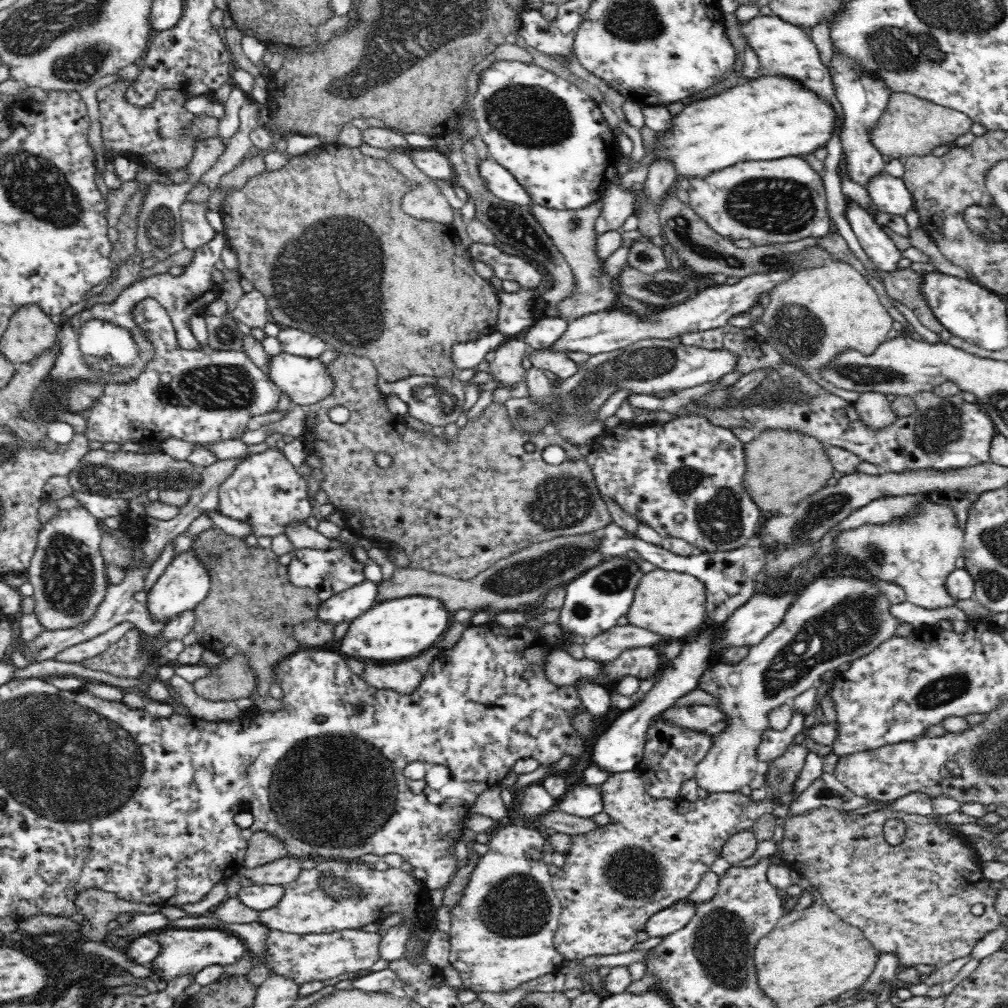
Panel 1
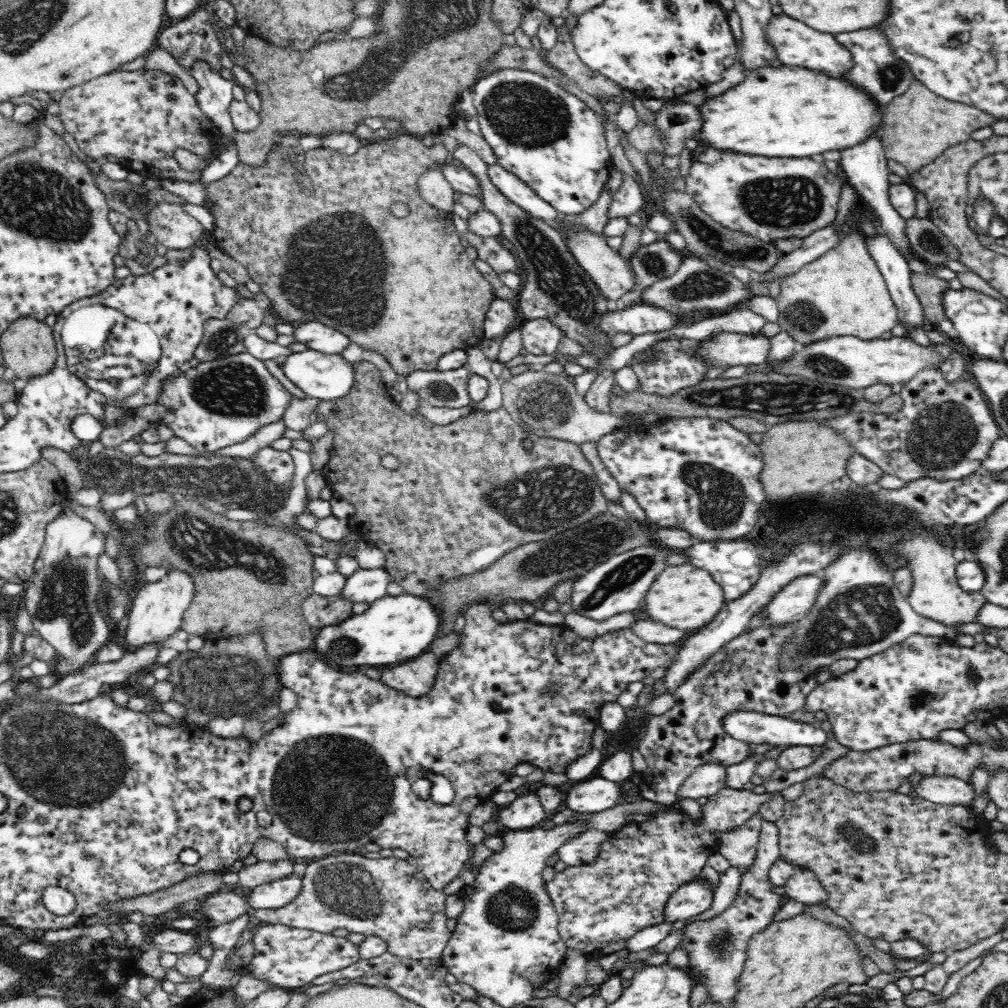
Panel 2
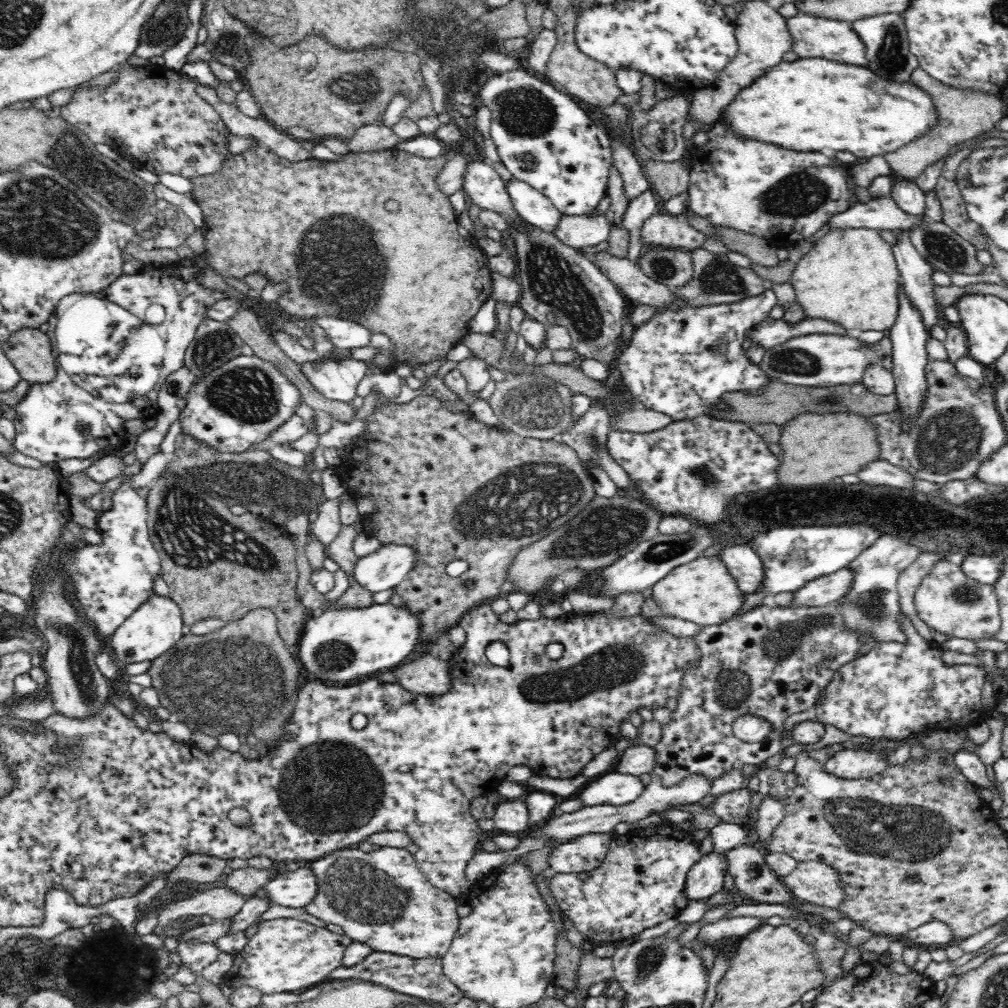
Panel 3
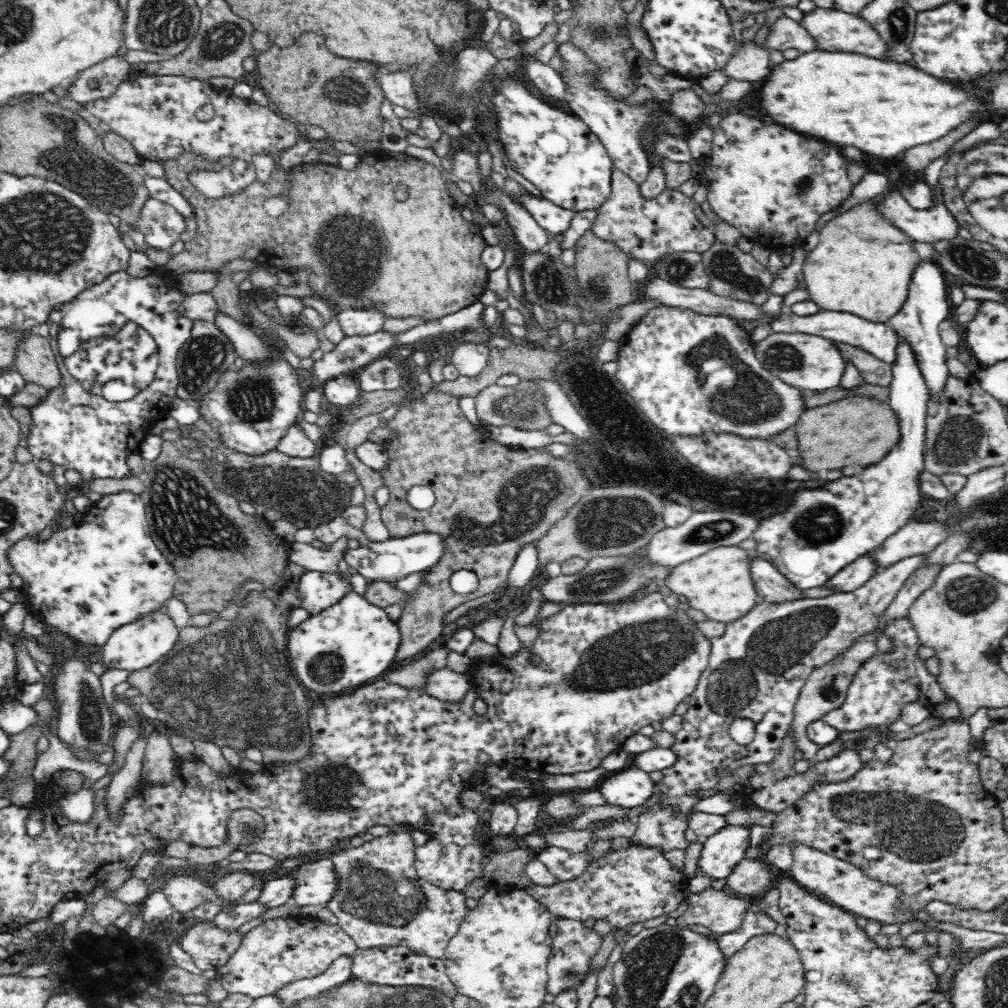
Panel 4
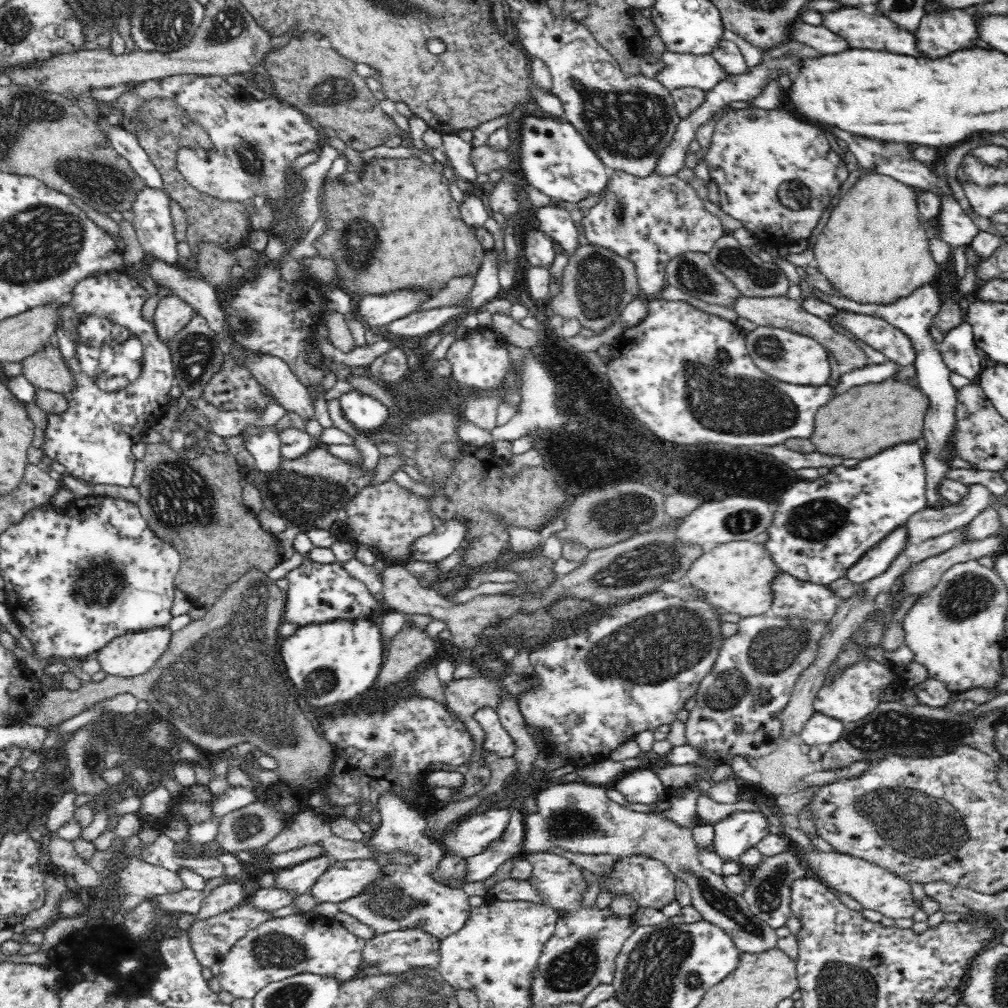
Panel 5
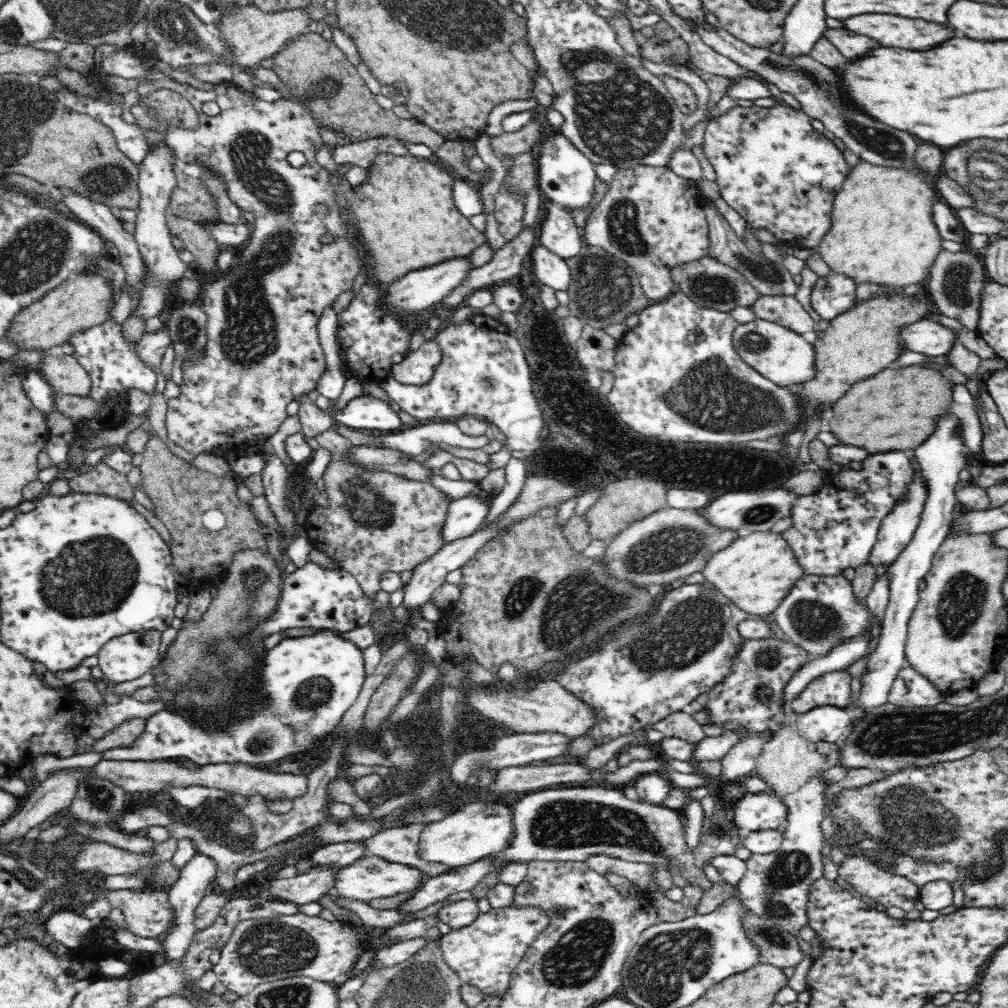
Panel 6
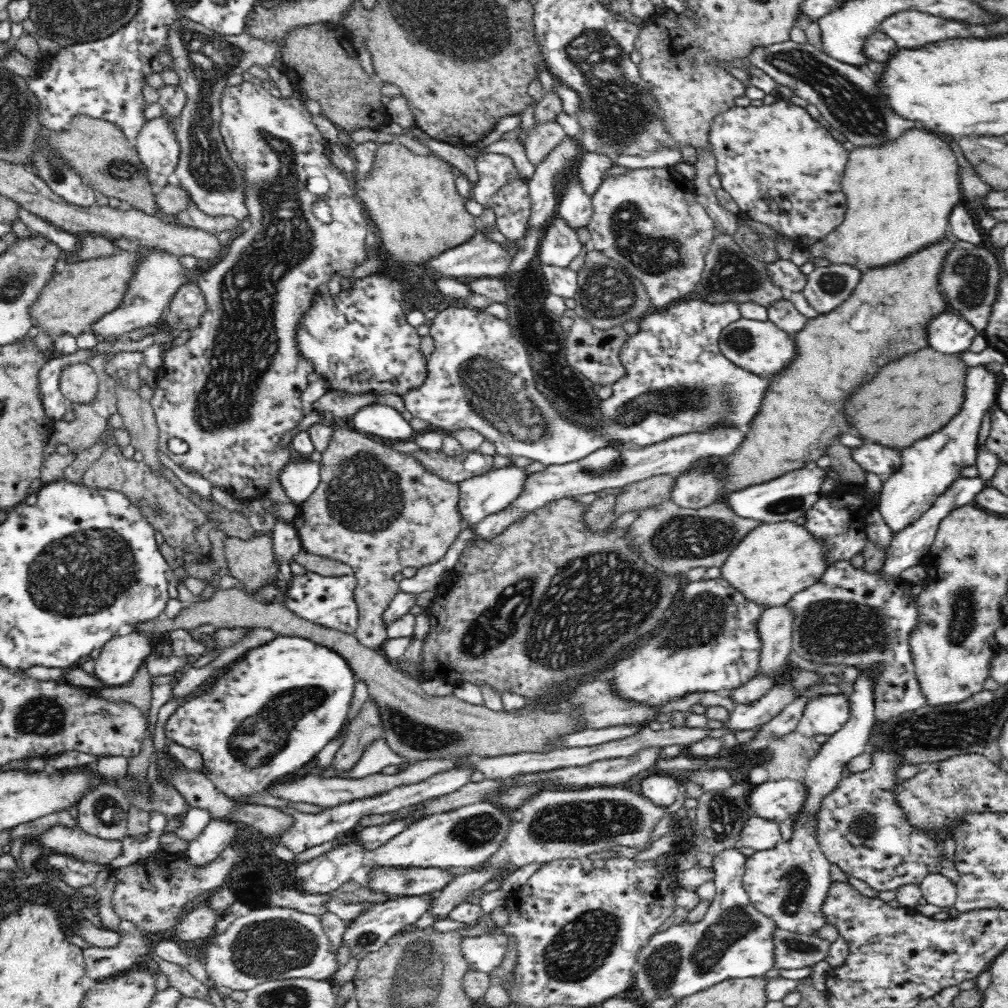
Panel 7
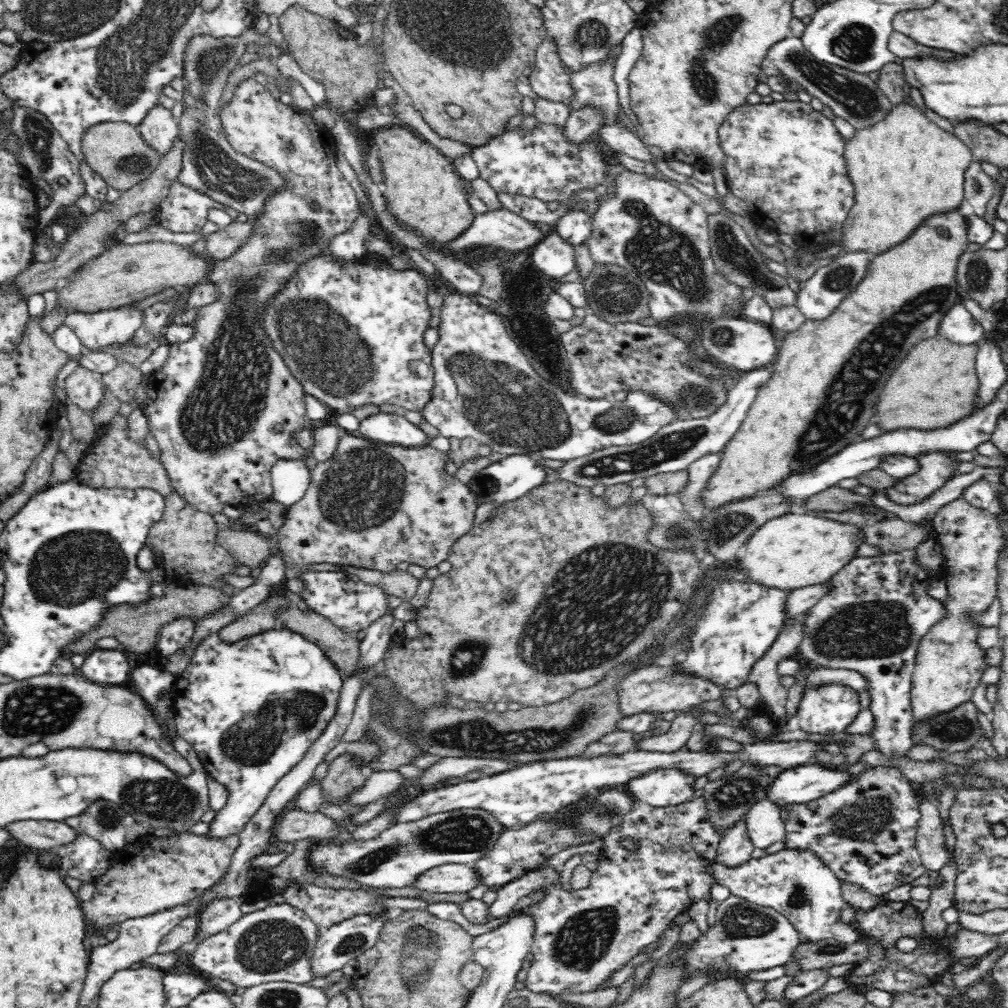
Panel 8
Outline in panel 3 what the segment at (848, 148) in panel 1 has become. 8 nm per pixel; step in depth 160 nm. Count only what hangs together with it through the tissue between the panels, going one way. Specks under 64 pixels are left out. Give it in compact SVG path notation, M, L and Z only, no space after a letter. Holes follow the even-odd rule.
M888 13L873 16L866 18L866 20L854 22L852 28L864 44L868 68L872 68L872 72L876 72L878 76L884 76L886 80L908 82L910 74L919 68L916 56L909 50L907 29L902 15ZM894 228L891 232L895 235L895 242L891 246L892 254L896 259L900 281L904 285L908 299L919 310L926 328L944 324L938 314L935 295L932 293L933 283L930 276L934 268L911 243L910 230Z

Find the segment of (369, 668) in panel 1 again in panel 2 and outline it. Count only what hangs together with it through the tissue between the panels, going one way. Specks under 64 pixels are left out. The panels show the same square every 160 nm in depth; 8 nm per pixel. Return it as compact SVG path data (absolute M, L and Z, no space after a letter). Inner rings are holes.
M425 652L406 663L381 668L378 680L408 696L424 696L434 684L440 659L433 653Z

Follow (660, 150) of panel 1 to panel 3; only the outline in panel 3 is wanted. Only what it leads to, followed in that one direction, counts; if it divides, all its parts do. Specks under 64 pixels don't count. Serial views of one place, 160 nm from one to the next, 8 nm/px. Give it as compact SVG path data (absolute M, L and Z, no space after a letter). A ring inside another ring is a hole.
M822 58L797 59L772 66L756 79L720 113L719 122L724 123L724 129L740 139L760 140L796 152L822 152L824 148L832 148L836 152L842 150L858 159L869 160L873 156L895 152L936 124L936 110L924 90L910 82L888 82L868 68Z

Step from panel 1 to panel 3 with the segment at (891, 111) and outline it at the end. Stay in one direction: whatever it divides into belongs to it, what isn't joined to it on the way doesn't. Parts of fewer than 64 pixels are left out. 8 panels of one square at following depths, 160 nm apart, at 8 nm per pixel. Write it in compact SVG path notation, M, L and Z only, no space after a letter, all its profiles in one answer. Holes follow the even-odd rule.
M918 68L912 72L912 82L928 92L932 98L932 104L936 104L938 112L938 126L928 128L928 132L920 138L910 140L910 143L900 146L895 152L884 155L893 171L901 174L907 180L915 180L929 166L943 160L950 154L952 147L960 142L966 142L981 133L990 130L995 124L1003 118L1001 99L991 94L979 94L979 92L963 92L956 88L951 88L946 84L941 84L935 78L928 75Z

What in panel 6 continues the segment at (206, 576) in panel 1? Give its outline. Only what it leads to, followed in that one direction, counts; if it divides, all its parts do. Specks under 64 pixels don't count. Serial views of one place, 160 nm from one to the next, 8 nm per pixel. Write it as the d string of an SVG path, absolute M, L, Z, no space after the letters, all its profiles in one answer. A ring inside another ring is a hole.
M150 629L110 640L97 655L103 678L111 684L136 680L159 660L162 630Z

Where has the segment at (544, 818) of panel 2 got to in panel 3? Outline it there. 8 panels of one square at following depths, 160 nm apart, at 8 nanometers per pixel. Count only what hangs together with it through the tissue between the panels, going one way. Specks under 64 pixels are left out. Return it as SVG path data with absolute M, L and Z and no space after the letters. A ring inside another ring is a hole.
M505 800L496 804L493 820L502 833L522 832L530 828L530 811L524 801Z

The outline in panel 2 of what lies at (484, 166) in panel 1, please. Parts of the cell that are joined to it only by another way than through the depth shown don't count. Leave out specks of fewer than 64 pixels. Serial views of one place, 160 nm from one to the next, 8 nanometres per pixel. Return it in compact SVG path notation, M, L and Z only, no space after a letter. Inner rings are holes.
M498 164L488 165L487 174L492 184L514 204L536 218L552 223L560 214L552 205L540 198L523 180L507 172Z

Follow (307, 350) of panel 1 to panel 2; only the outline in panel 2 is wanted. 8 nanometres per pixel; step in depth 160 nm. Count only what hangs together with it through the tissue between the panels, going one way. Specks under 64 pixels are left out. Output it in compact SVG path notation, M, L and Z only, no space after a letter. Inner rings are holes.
M320 321L298 322L290 335L294 342L304 343L306 349L324 354L339 355L350 344L348 337L339 329L330 328Z

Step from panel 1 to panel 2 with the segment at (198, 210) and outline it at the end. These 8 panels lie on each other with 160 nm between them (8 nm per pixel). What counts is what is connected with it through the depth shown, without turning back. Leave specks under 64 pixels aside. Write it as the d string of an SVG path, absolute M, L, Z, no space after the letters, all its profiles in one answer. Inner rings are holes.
M162 201L149 212L149 232L172 250L192 248L202 238L203 224L180 205Z

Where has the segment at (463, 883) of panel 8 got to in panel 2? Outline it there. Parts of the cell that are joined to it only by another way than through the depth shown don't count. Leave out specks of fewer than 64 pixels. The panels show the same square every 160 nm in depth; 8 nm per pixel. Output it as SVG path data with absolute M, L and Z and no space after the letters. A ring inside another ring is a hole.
M292 874L282 880L261 884L246 894L246 902L253 909L282 908L282 906L290 904L298 896L298 892L302 890L302 881L300 880L300 876Z

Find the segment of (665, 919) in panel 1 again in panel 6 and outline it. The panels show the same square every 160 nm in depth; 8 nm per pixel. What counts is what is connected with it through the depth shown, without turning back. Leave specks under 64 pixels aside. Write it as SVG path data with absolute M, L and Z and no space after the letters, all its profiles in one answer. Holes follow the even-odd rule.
M746 793L733 804L734 825L742 838L749 832L776 830L779 824L786 823L786 805L780 796L765 793Z

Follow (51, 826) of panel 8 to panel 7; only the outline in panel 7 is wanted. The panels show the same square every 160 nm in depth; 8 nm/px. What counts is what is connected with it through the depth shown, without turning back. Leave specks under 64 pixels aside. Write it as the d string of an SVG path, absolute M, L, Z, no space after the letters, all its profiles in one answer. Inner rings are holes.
M54 826L50 830L44 832L40 836L36 836L33 842L37 842L41 846L46 846L46 848L52 848L57 853L64 855L70 855L71 857L76 857L82 861L88 861L90 863L98 863L102 865L102 868L106 866L111 867L111 862L122 856L122 840L108 840L100 838L99 836L94 836L88 834L86 831L81 829L66 828L64 826Z

